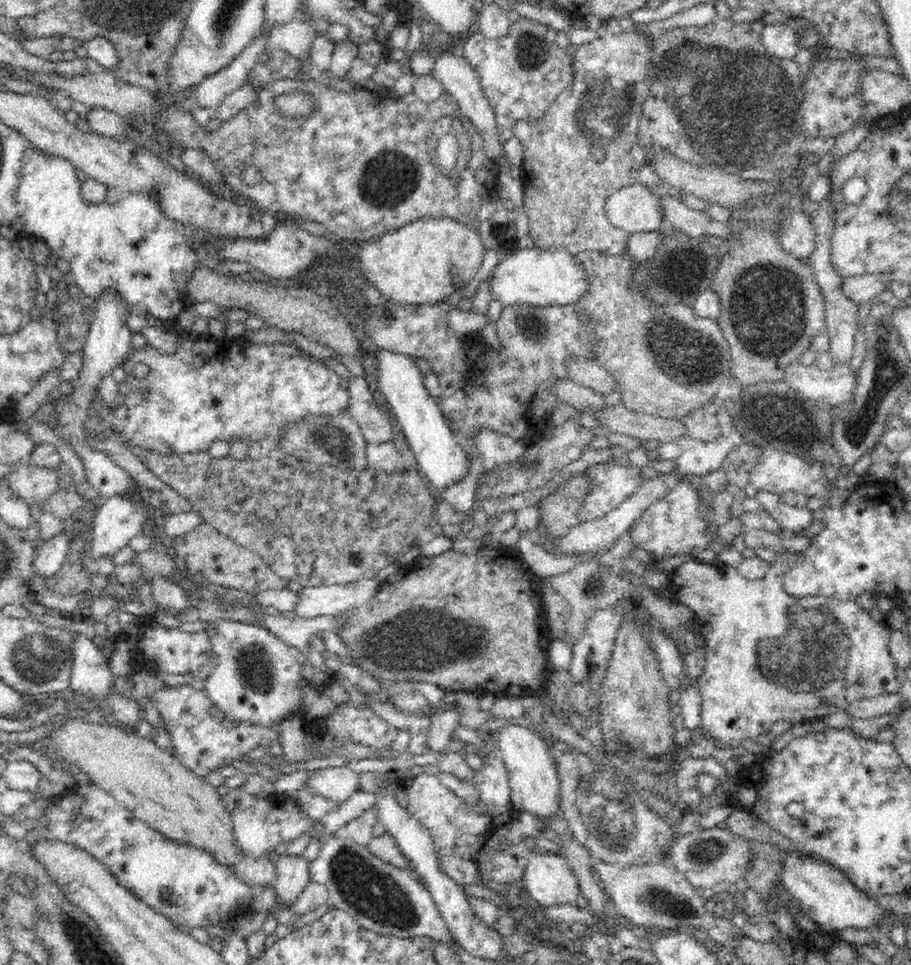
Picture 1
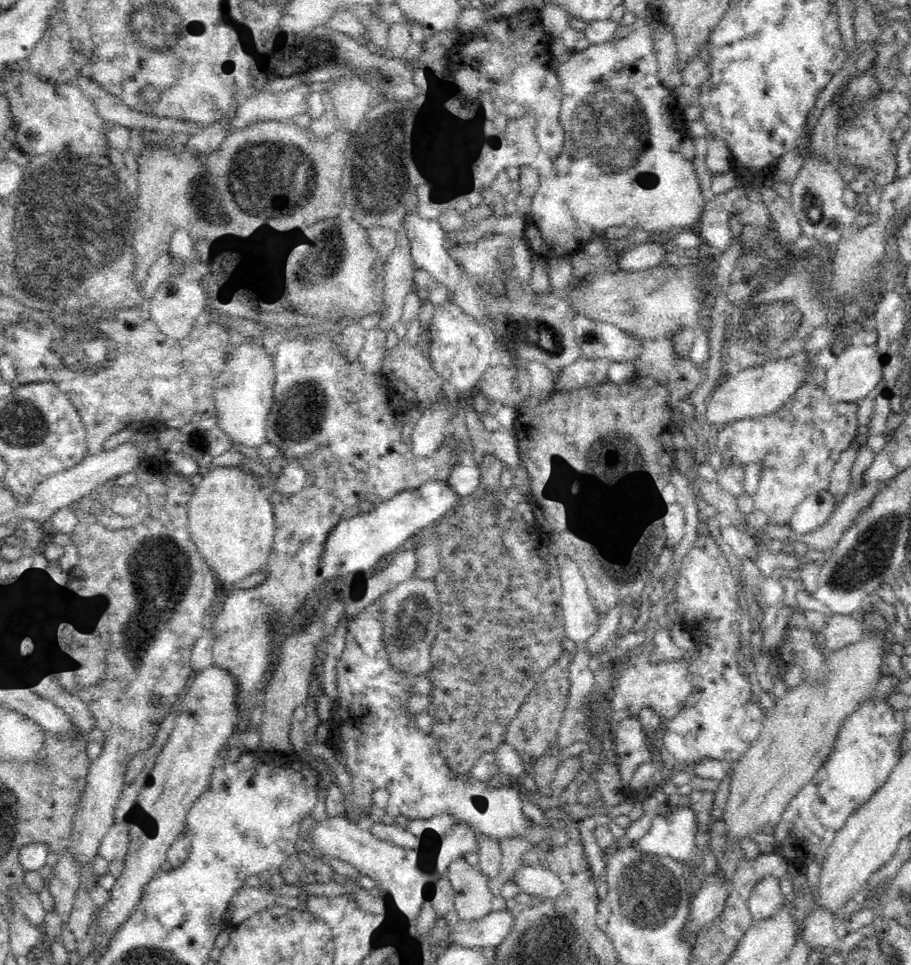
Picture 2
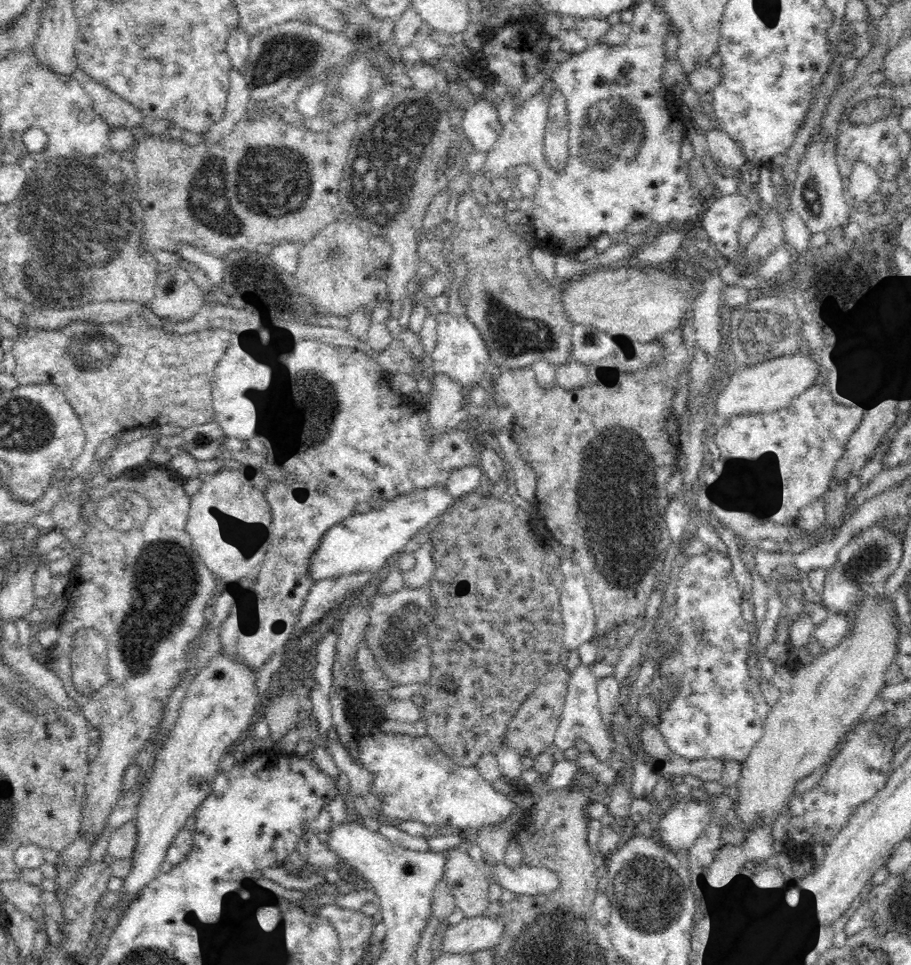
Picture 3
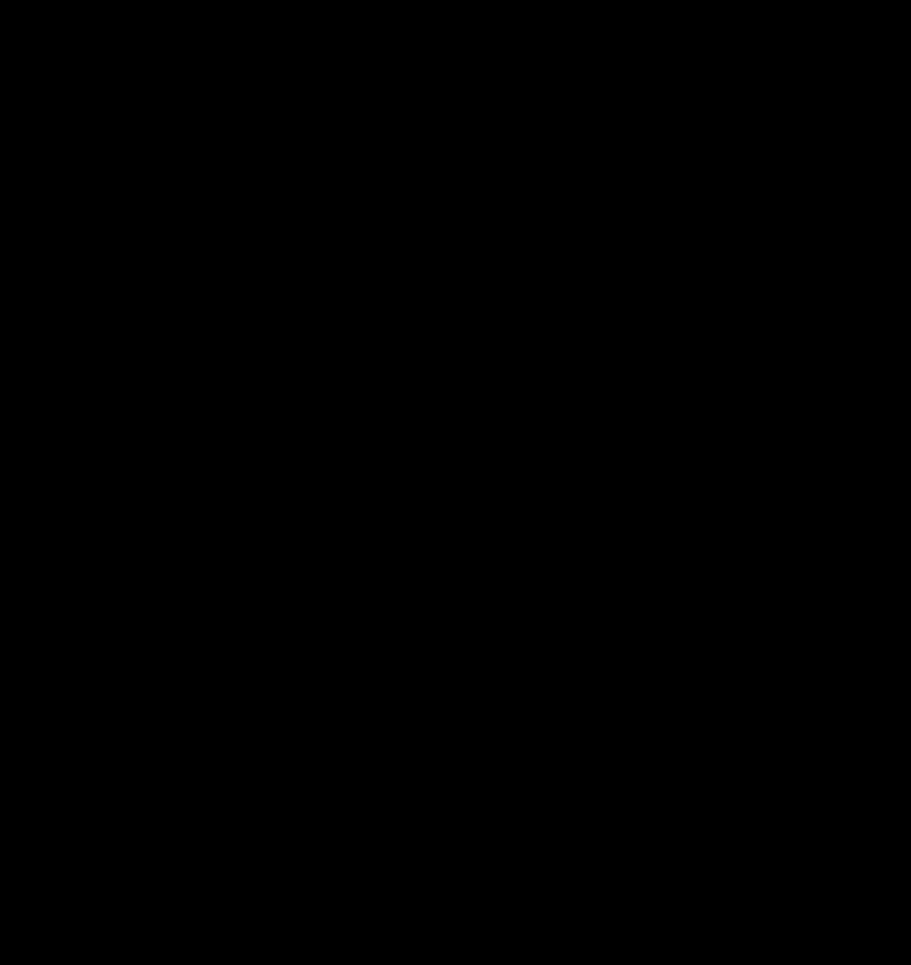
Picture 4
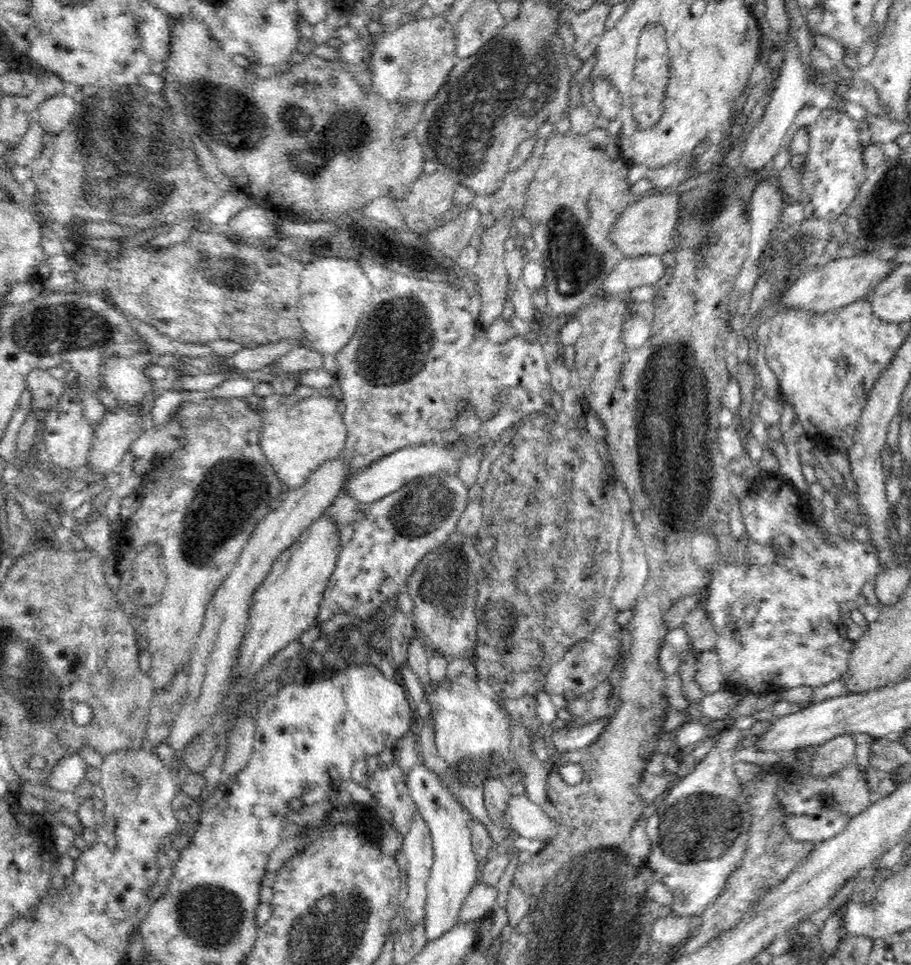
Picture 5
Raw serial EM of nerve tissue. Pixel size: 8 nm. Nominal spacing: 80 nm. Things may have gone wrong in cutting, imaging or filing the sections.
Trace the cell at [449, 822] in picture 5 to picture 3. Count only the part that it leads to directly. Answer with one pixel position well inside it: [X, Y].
[404, 880]

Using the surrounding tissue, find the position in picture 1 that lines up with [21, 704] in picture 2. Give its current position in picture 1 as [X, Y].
[251, 40]

